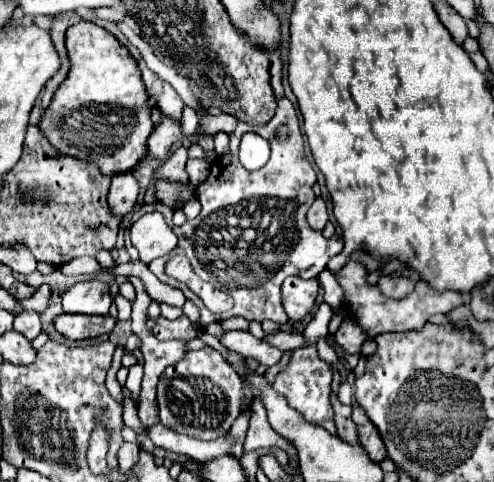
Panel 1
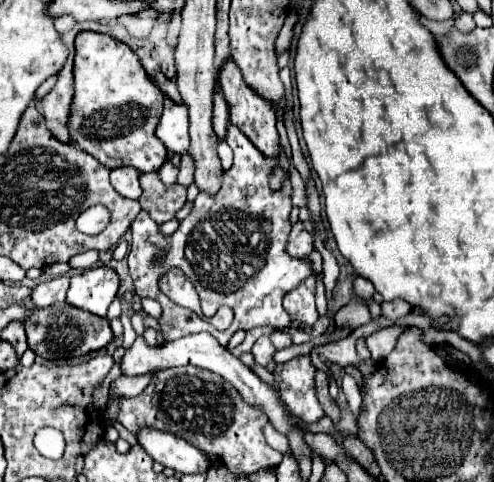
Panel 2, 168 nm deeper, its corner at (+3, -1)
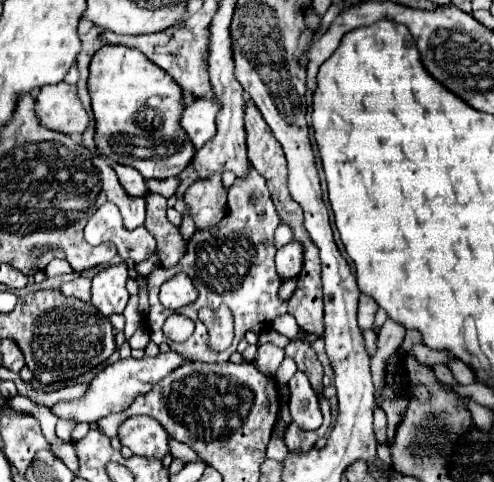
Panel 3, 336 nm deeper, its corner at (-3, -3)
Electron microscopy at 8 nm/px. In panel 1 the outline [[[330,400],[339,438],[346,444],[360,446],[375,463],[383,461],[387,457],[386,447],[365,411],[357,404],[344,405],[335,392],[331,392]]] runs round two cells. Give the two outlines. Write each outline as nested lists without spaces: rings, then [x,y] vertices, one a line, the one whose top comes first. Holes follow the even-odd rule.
[[[331,392],[330,400],[334,409],[337,435],[342,441],[346,441],[346,444],[360,446],[360,441],[357,440],[357,428],[352,419],[352,406],[341,403],[335,392]]]
[[[357,404],[352,406],[352,419],[357,428],[357,440],[360,441],[360,448],[367,453],[370,459],[379,464],[387,457],[387,452],[377,429],[373,423],[370,423],[365,411]]]

